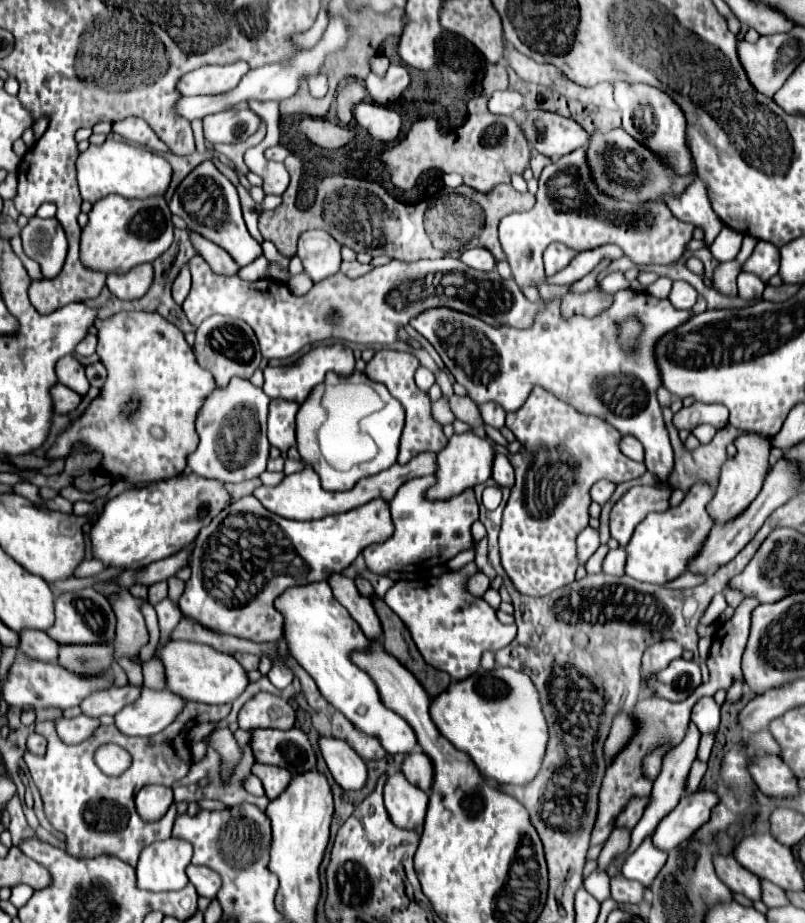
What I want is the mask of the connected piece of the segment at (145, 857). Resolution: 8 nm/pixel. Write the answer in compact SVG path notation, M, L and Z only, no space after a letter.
M169 837L147 845L137 863L137 883L149 891L179 891L189 879L185 867L191 863L193 847L185 839Z

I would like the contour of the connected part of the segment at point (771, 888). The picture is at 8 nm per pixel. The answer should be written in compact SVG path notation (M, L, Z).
M761 879L761 901L767 907L781 907L781 905L789 905L787 903L787 895L781 887L777 887L775 883Z

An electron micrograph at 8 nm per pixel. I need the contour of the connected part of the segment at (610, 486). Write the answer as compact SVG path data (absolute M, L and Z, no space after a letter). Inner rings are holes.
M599 481L599 483L595 483L593 487L591 487L591 499L595 501L595 503L599 503L599 505L605 505L607 501L609 501L609 497L613 495L613 491L615 491L615 483L611 483L611 481Z

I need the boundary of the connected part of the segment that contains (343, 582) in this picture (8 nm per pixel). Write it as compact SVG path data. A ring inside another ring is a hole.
M331 573L327 577L327 583L333 589L335 599L349 611L349 615L359 623L361 631L367 637L377 639L381 635L379 627L379 617L375 615L375 609L371 607L371 599L361 595L353 583L353 579L343 577L341 573Z

